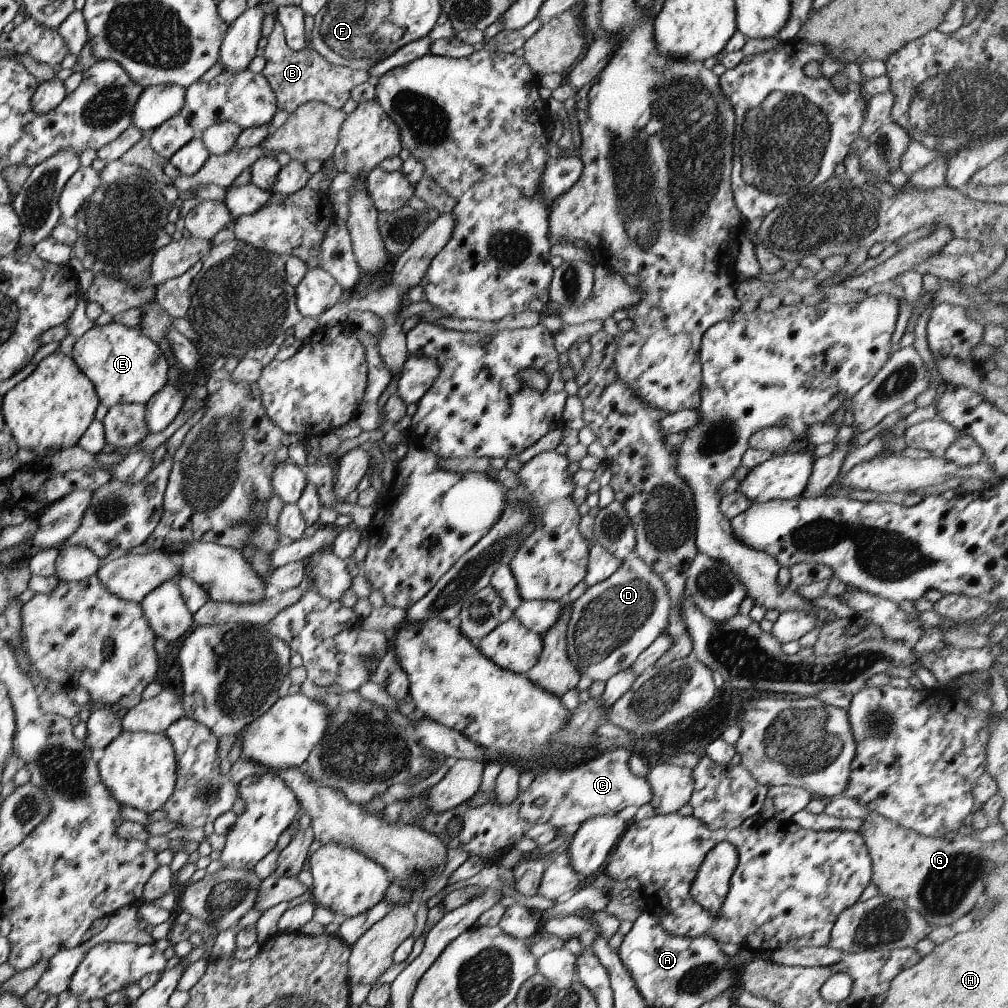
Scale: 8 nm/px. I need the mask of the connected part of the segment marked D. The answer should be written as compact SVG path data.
M635 554L627 556L605 580L588 586L570 604L566 624L566 653L580 676L588 676L592 681L606 681L619 670L625 670L635 657L663 632L667 632L669 597L660 579L649 565Z

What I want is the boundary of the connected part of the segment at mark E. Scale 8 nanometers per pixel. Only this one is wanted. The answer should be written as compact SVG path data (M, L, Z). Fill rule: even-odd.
M113 321L103 326L95 325L76 339L72 346L71 358L93 385L98 401L107 408L117 403L145 404L167 381L168 362L164 354L139 327L129 328Z

